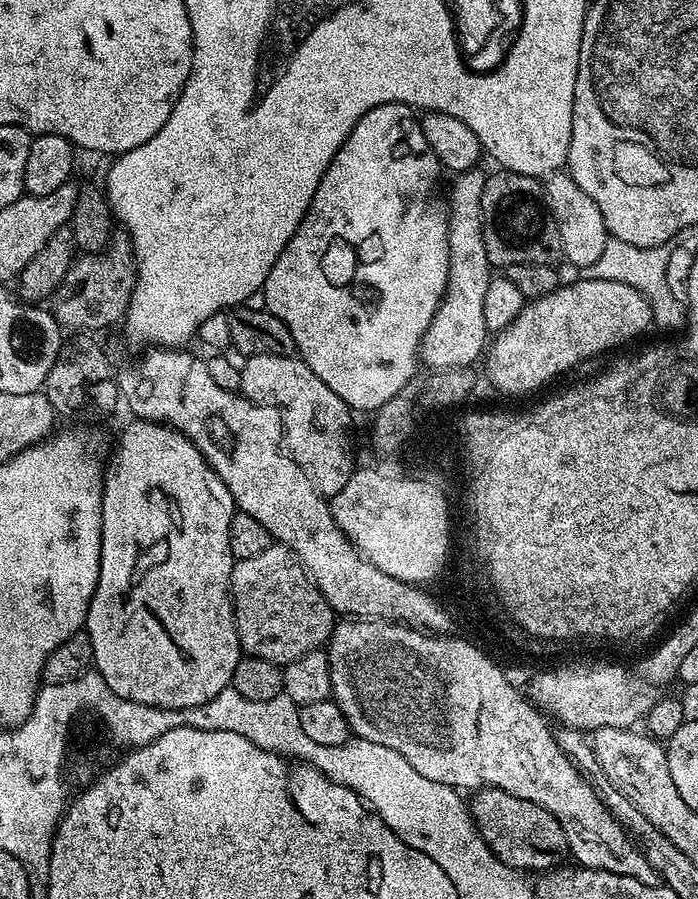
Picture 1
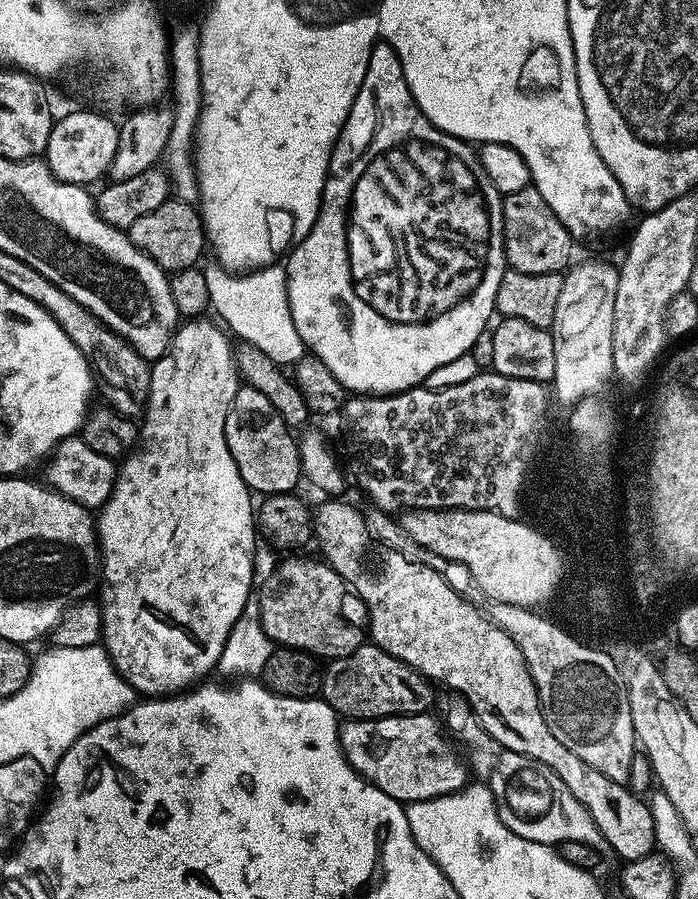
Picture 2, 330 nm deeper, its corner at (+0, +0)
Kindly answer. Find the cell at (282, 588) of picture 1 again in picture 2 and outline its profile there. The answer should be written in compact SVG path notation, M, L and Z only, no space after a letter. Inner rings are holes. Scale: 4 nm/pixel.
M318 558L318 560L284 560L268 577L264 580L264 585L259 585L258 588L258 601L260 603L260 616L261 624L264 626L266 634L275 642L277 645L283 646L285 648L300 648L303 652L310 652L313 656L317 658L335 658L337 656L348 656L354 650L358 650L363 644L366 643L366 637L369 635L370 626L358 626L354 624L346 614L344 614L344 608L342 604L357 604L361 600L357 592L352 591L349 588L345 580L343 580L337 572L332 569L332 565L325 562L323 559Z

